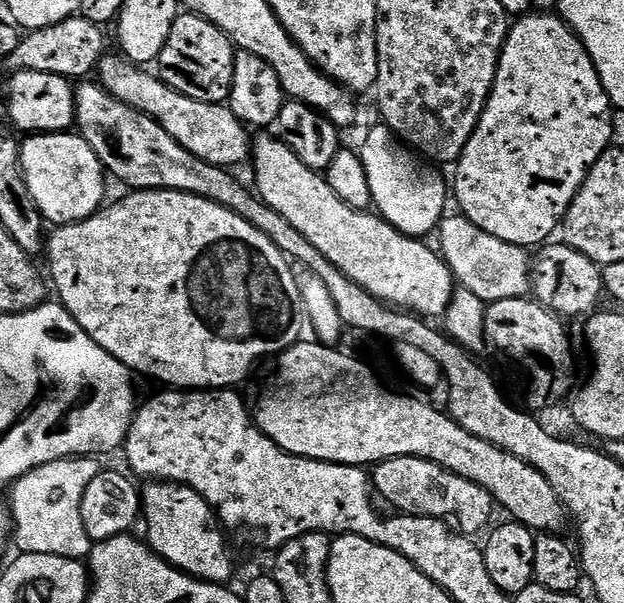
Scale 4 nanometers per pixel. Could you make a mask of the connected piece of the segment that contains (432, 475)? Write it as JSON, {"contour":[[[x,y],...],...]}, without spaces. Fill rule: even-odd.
{"contour":[[[389,458],[387,462],[377,463],[372,470],[374,489],[379,495],[382,494],[395,507],[395,511],[403,514],[412,514],[420,518],[441,518],[451,530],[457,530],[467,536],[477,535],[477,530],[485,524],[486,518],[478,506],[465,506],[466,479],[459,478],[437,466],[434,462],[425,462],[423,458]]]}

